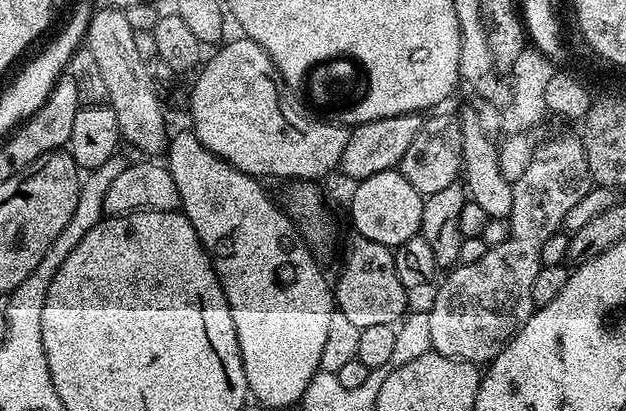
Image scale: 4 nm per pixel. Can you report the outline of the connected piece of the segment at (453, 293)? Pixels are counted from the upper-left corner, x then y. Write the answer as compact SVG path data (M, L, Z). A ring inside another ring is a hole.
M562 135L559 139L550 139L539 146L531 157L530 164L524 169L520 179L513 183L512 207L508 218L510 237L495 247L487 246L484 257L476 265L458 265L449 272L442 288L434 295L434 304L428 307L429 330L432 332L433 351L444 357L459 359L465 363L488 365L506 348L511 337L526 324L528 317L536 310L532 301L532 285L536 273L542 267L542 246L550 235L559 234L568 209L584 197L592 186L586 154L581 138Z

